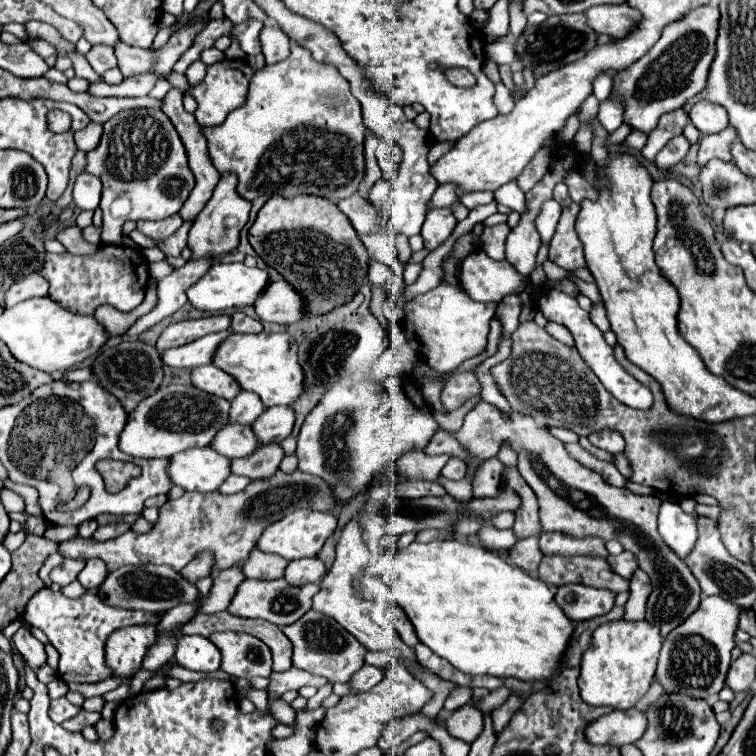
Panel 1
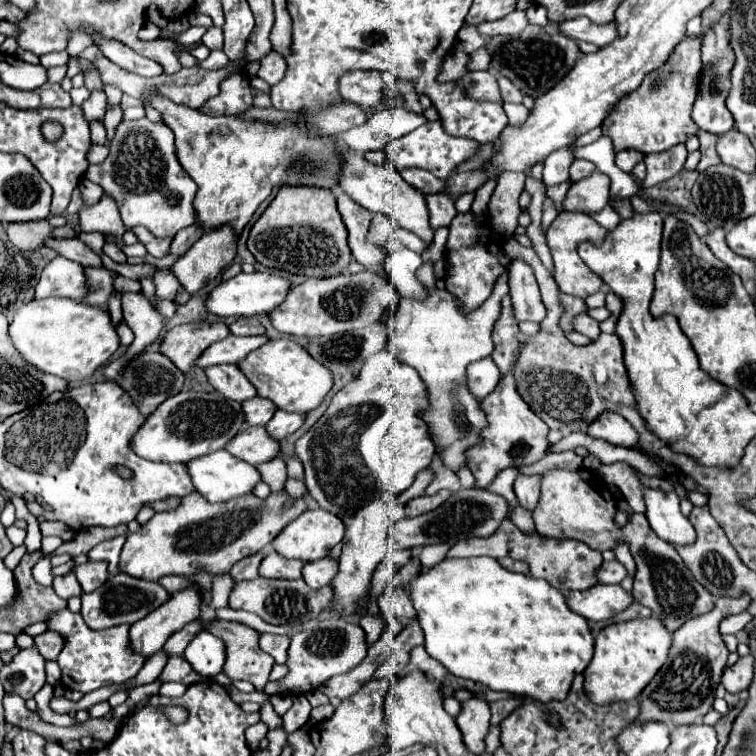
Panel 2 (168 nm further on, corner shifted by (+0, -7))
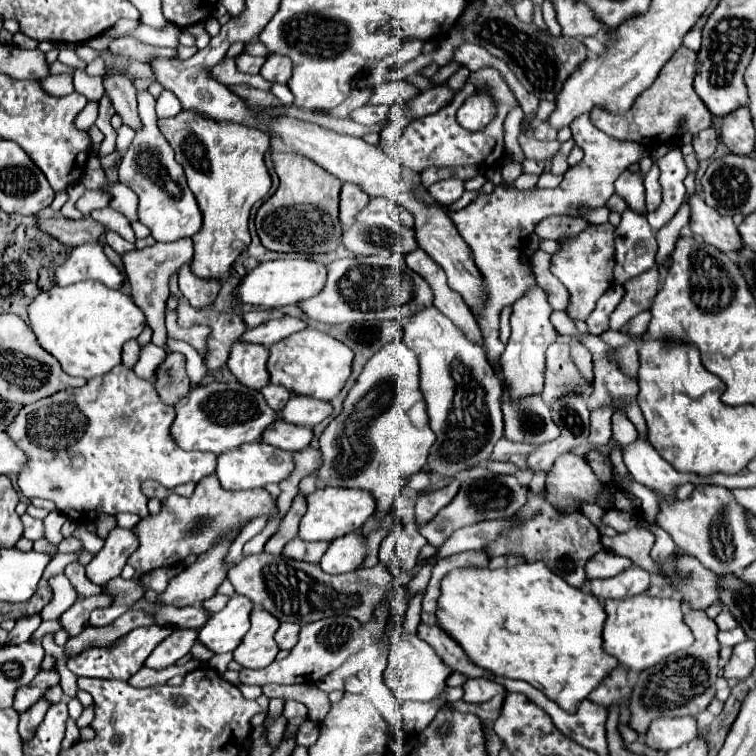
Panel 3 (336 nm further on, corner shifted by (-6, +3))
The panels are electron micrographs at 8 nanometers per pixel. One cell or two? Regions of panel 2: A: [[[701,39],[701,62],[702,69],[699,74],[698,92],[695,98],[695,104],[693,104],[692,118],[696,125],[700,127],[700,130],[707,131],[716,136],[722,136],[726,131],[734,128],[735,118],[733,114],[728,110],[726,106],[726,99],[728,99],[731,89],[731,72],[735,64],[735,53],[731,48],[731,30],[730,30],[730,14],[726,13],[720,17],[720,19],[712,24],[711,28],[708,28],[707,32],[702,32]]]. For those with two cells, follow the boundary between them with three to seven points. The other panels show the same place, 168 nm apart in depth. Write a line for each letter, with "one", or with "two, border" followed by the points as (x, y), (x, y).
A: one

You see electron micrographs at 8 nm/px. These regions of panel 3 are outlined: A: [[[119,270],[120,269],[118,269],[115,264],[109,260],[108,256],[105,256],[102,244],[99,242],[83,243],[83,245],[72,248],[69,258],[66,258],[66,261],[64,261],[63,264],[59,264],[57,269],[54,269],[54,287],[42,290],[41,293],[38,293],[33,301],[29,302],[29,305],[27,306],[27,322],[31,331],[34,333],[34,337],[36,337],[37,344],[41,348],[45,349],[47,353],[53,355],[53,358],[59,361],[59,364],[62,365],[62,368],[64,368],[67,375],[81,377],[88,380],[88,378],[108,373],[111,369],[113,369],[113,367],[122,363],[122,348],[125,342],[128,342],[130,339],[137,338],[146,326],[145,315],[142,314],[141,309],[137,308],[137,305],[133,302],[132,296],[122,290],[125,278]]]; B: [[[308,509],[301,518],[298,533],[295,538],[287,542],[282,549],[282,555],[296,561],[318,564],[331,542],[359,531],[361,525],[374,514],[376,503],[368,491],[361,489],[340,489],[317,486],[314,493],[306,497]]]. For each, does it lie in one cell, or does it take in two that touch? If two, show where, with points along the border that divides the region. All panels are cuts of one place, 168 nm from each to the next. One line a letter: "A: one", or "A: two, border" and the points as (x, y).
A: two, border (54, 284), (65, 285), (89, 279), (99, 280), (106, 286), (121, 290)
B: two, border (296, 537), (298, 536), (307, 541), (322, 540), (330, 543)

